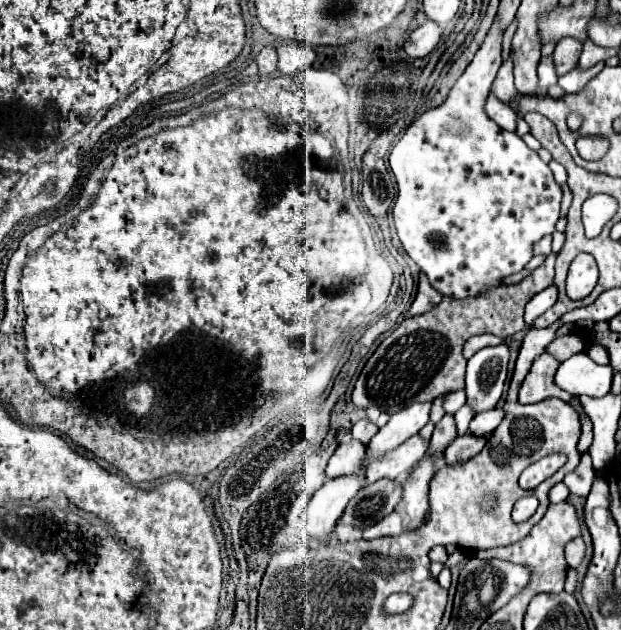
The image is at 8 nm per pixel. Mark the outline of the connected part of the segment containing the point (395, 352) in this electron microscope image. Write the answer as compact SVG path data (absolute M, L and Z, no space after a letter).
M550 253L546 261L520 283L498 285L498 289L490 289L490 293L480 293L478 297L468 297L466 301L458 301L454 297L444 295L436 309L404 319L398 329L388 335L378 345L374 355L366 361L354 385L352 403L362 409L378 407L380 411L394 415L406 405L432 401L440 393L462 389L466 373L466 359L462 357L462 347L466 339L482 333L510 337L524 330L525 321L522 315L526 303L536 293L552 285L556 261L554 257L556 255Z

